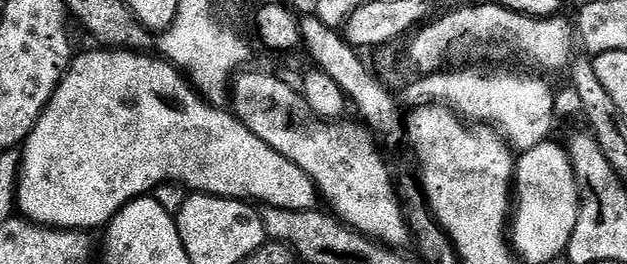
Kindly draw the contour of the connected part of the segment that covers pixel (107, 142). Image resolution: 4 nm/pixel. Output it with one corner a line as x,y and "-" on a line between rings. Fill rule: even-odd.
95,47
92,53
83,53
72,60
63,76
62,83
57,87
53,99
45,107
37,127
27,136
27,140
21,149
21,164
19,166
19,195
17,198
17,209
26,220
33,221
37,225
45,225
49,229
74,229
76,231
102,230
110,225
121,210
138,197
146,197
154,194
158,185
166,181
180,181
188,185
188,190
197,193
210,193
213,197
233,197
246,199
251,203
258,203
263,207
272,209
288,209
289,211
301,211
302,209
315,209
320,204
319,190
316,189
313,179
297,167
285,155
273,151
269,143
261,143
257,135
234,112
223,107
208,105
198,92
193,88
190,80
171,62
163,60
162,56
154,55
147,51
136,51
134,49
108,49
106,47

